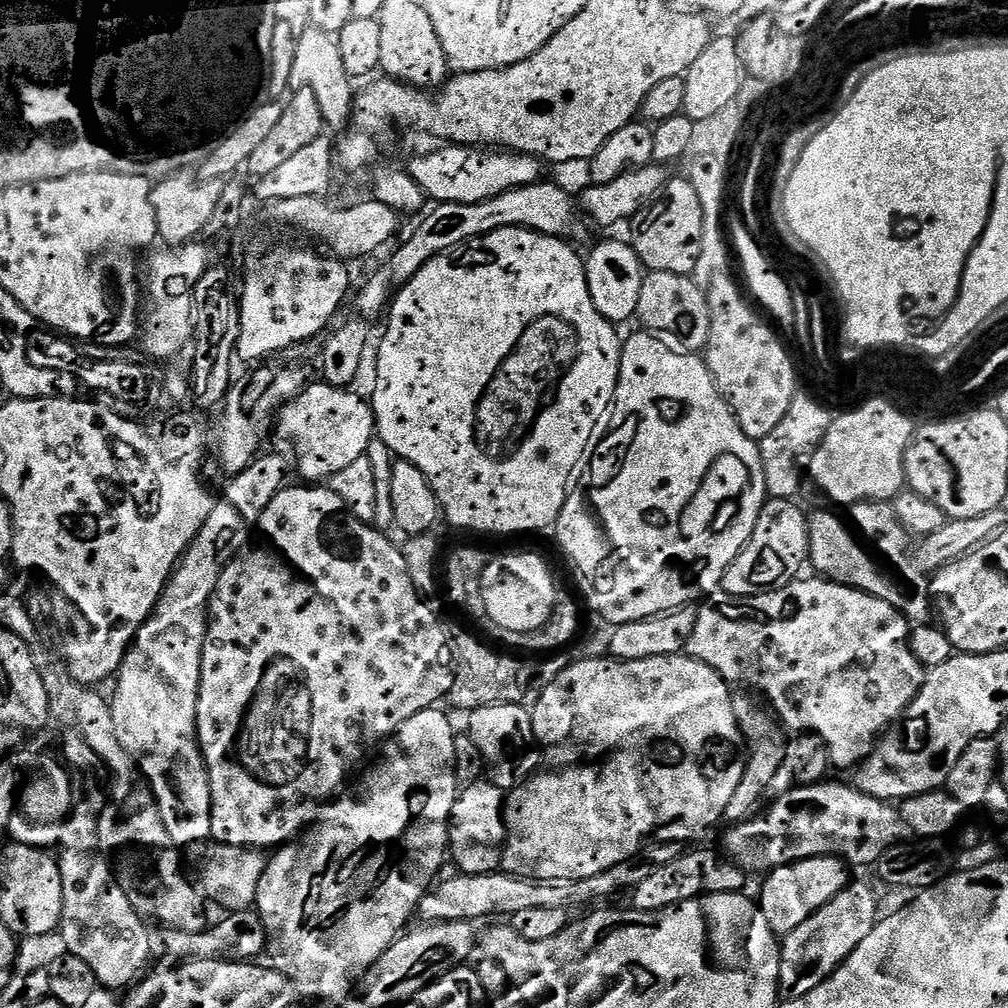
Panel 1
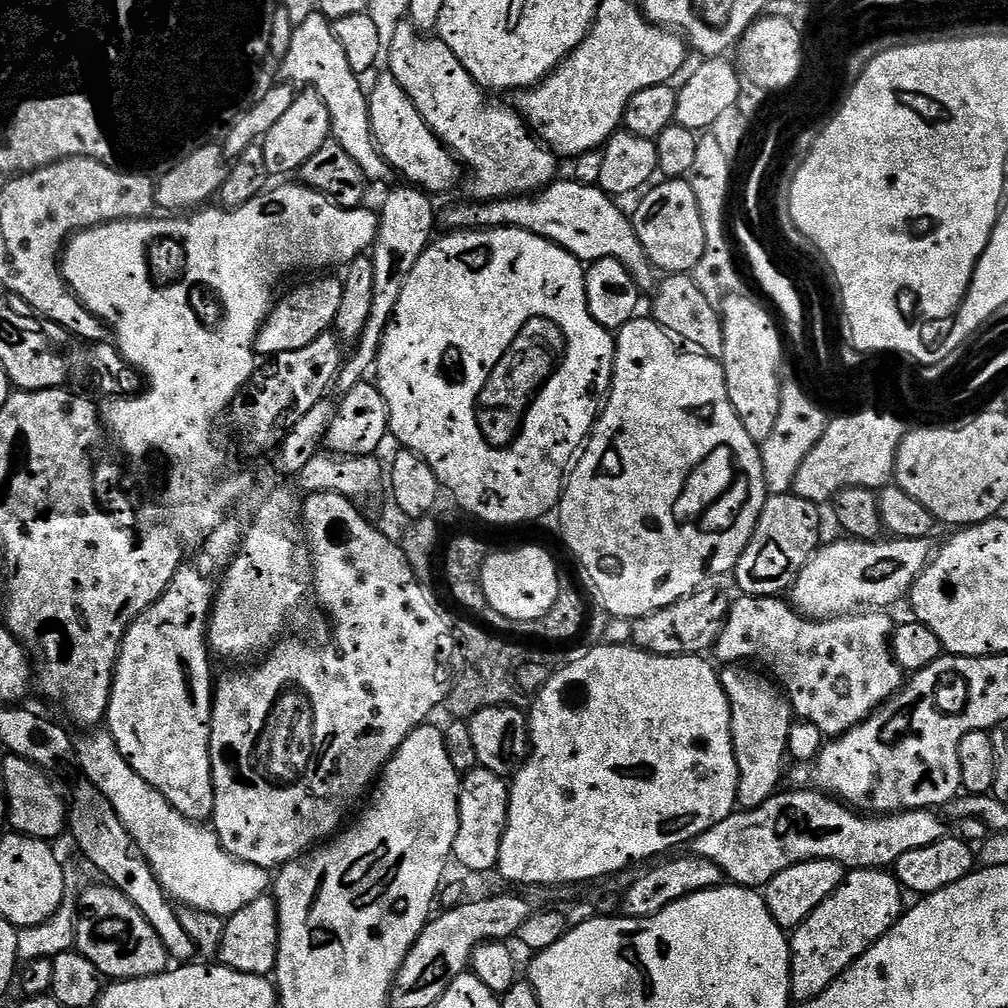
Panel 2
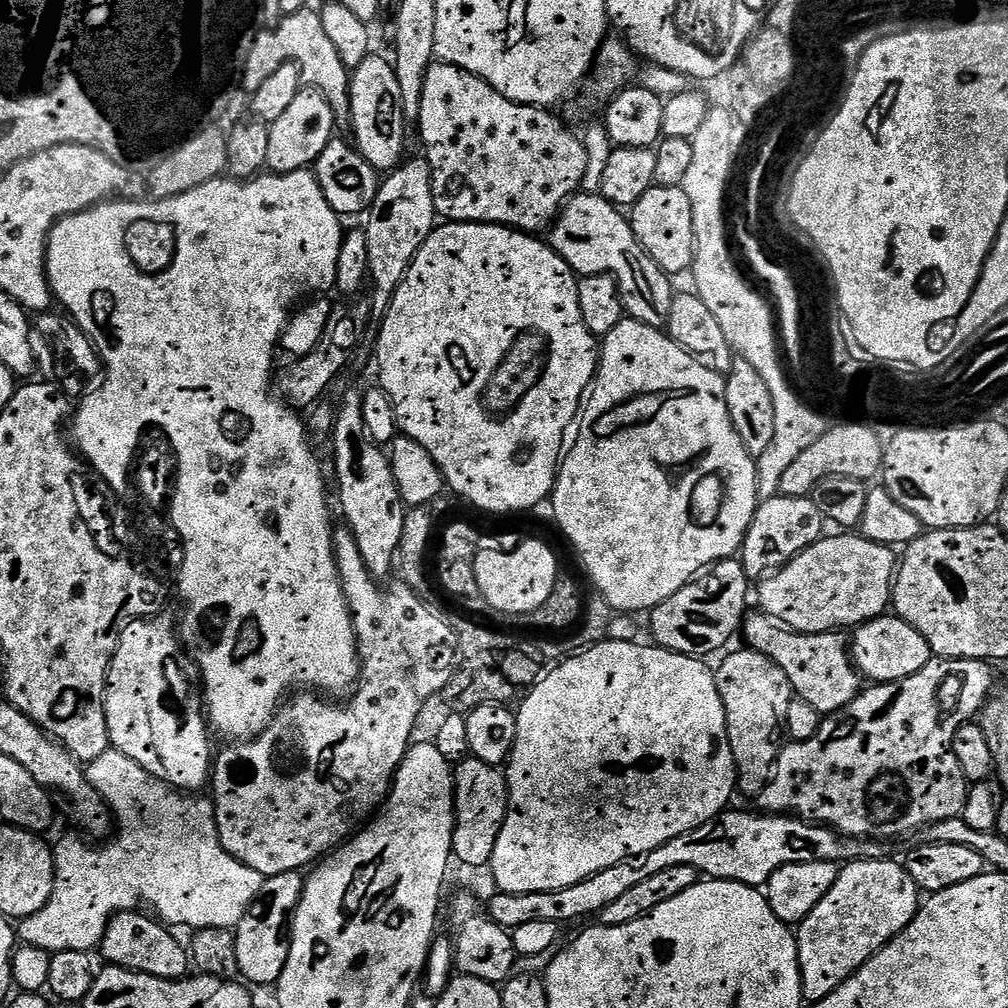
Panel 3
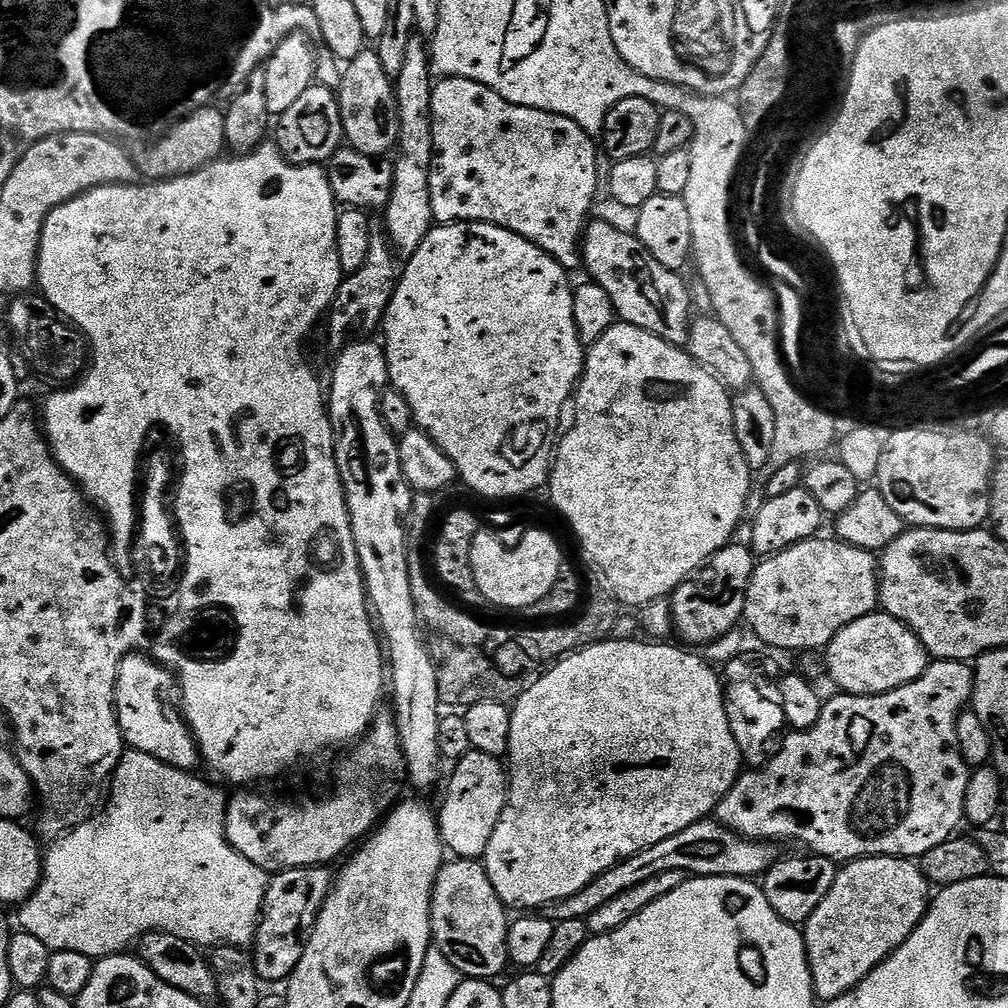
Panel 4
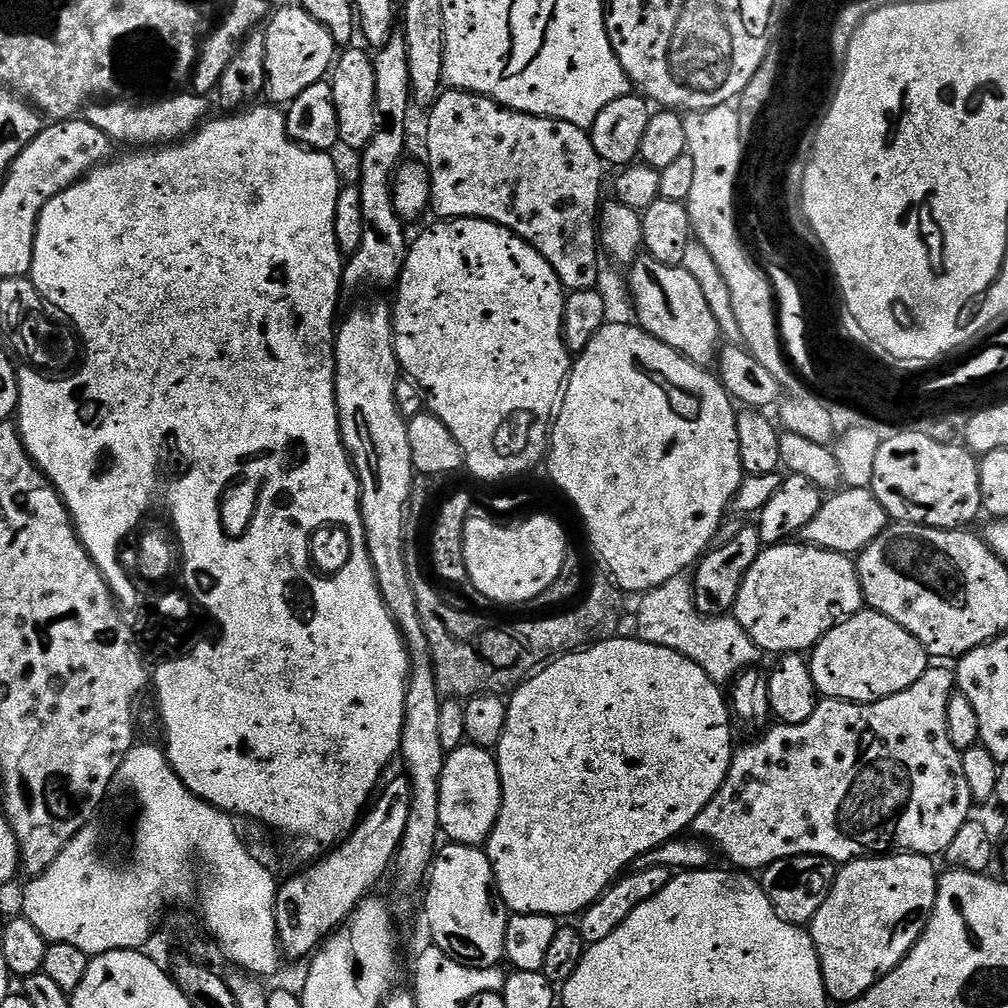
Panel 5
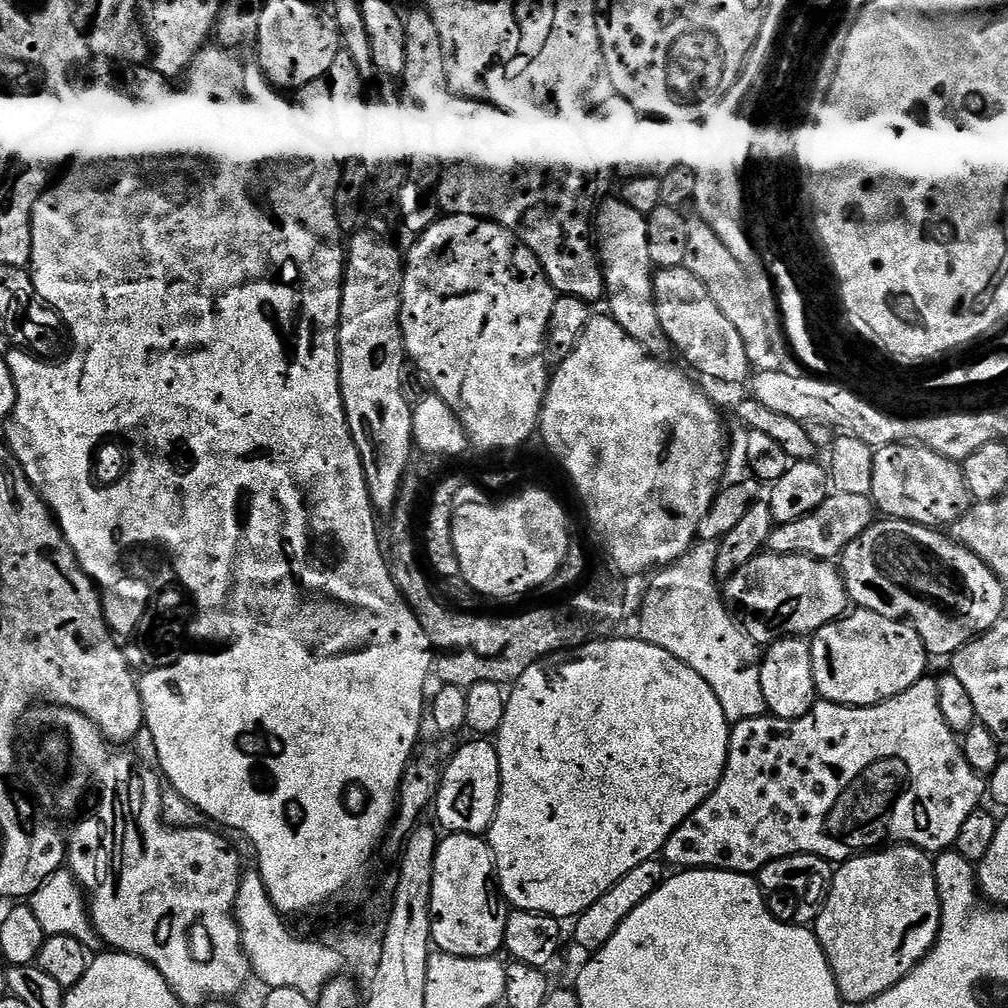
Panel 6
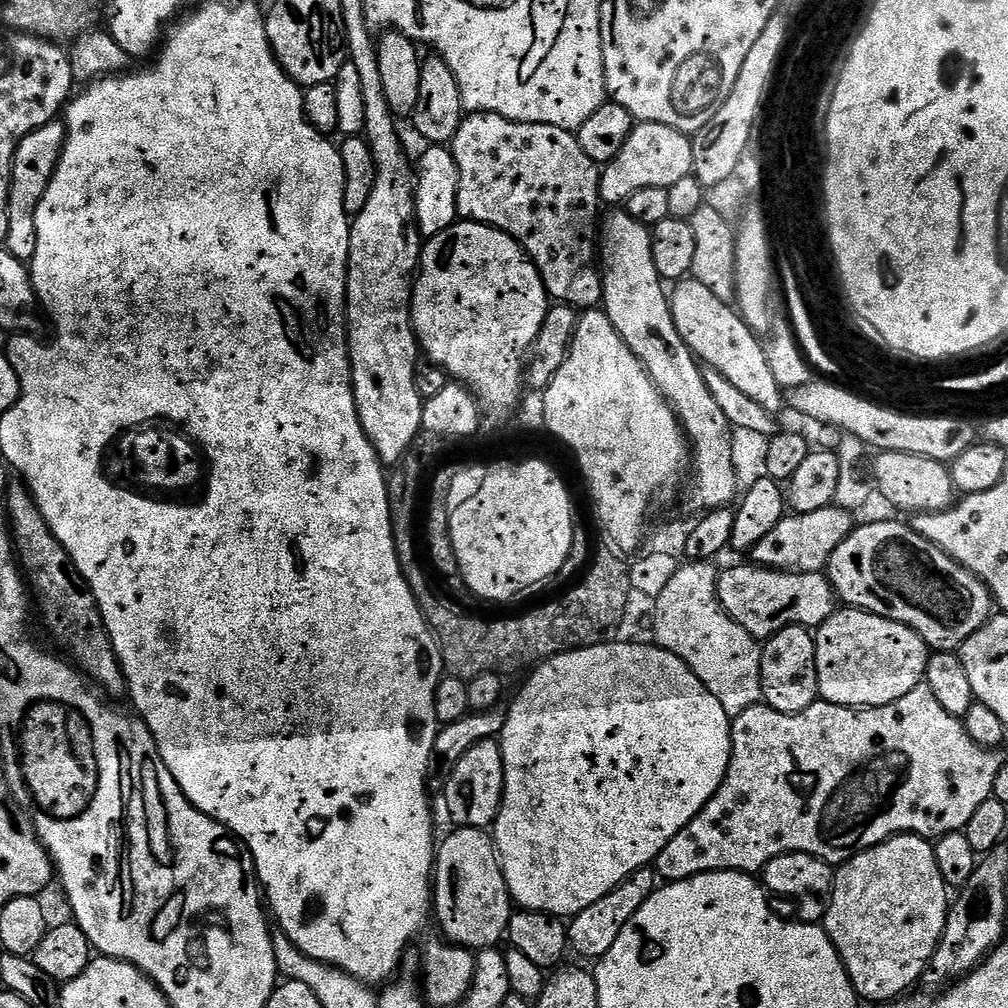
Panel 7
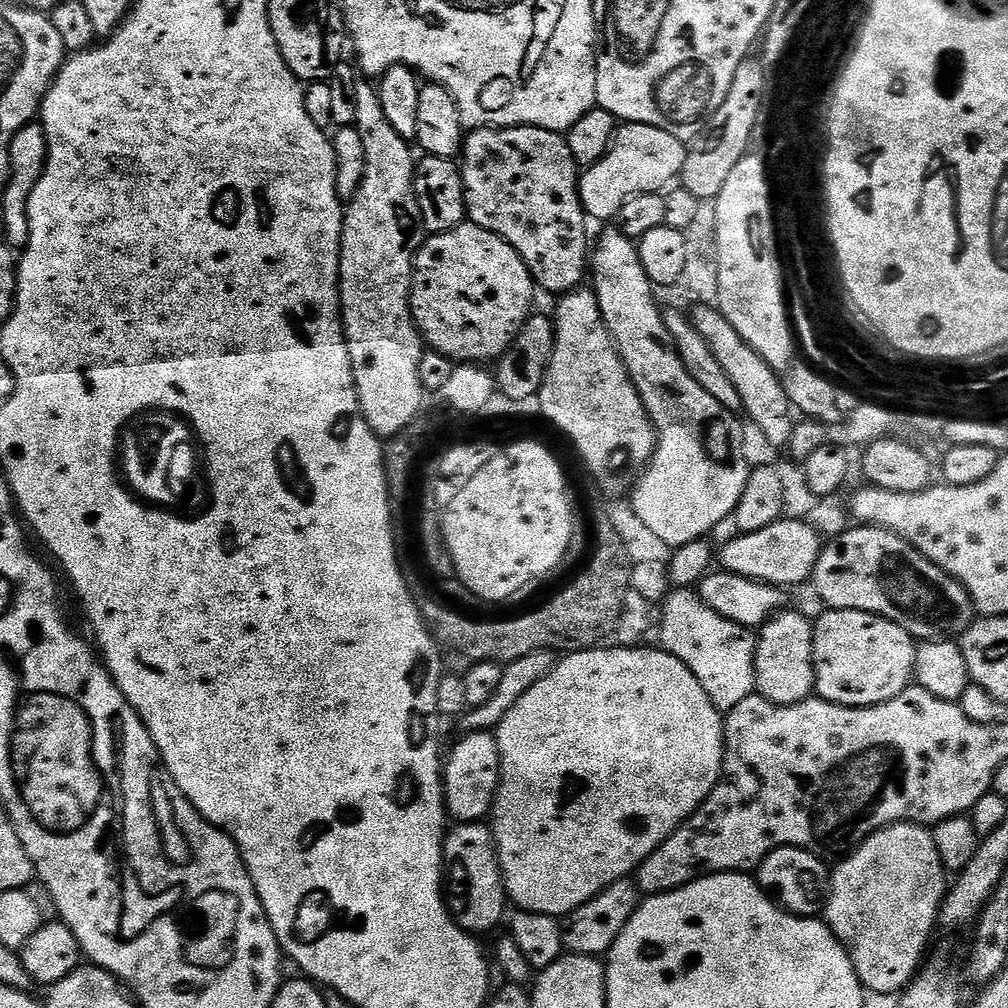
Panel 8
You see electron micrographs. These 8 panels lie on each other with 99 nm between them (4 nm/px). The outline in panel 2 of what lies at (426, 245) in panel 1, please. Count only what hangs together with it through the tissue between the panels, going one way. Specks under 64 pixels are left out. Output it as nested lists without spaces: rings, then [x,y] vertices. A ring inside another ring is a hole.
[[[557,178],[547,188],[527,196],[507,196],[504,200],[463,202],[452,204],[442,216],[448,219],[452,232],[485,228],[521,228],[535,236],[546,238],[581,262],[614,258],[630,270],[641,293],[648,294],[658,283],[657,269],[648,261],[642,242],[634,230],[629,213],[619,208],[617,201],[595,183],[579,184],[576,180]]]

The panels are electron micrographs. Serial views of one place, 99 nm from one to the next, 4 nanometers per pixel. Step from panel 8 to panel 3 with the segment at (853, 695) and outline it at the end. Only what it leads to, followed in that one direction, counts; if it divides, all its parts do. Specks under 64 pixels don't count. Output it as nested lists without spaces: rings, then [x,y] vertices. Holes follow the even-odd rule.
[[[885,614],[877,620],[867,620],[859,625],[850,636],[850,655],[861,677],[876,684],[889,684],[910,678],[934,658],[926,638],[922,638],[922,634],[914,630],[914,626],[895,614]]]

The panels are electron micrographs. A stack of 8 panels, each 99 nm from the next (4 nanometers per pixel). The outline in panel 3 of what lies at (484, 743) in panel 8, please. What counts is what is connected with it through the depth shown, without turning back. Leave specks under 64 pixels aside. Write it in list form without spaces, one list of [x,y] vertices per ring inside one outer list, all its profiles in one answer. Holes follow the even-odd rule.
[[[475,758],[461,760],[454,768],[456,793],[456,829],[452,835],[452,854],[468,868],[491,865],[494,842],[504,825],[508,813],[508,782],[497,765]]]

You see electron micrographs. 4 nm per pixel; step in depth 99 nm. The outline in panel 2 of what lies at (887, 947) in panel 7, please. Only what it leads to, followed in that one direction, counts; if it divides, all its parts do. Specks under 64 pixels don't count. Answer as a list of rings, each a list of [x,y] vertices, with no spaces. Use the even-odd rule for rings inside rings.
[[[858,868],[849,871],[843,882],[791,933],[792,1000],[797,1005],[816,1000],[878,938],[892,929],[905,911],[905,893],[891,871]]]

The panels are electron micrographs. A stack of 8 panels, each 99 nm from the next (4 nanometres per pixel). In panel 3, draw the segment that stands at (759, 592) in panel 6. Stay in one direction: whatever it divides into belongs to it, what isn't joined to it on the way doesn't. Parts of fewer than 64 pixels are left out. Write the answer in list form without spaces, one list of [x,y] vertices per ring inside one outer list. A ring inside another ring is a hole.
[[[828,534],[817,544],[811,544],[759,585],[759,607],[766,615],[793,632],[835,632],[855,629],[889,611],[897,553],[859,534],[836,535],[840,536]]]

